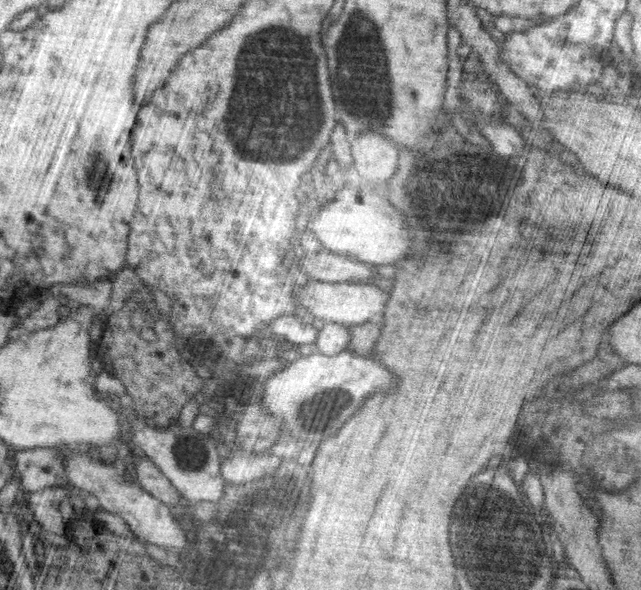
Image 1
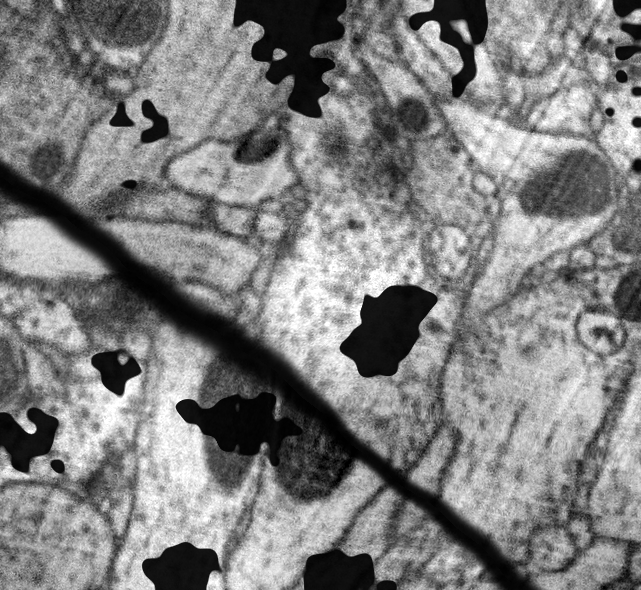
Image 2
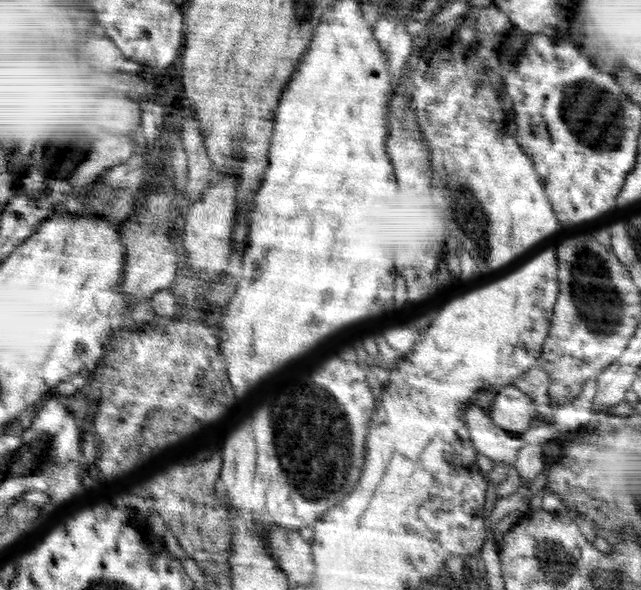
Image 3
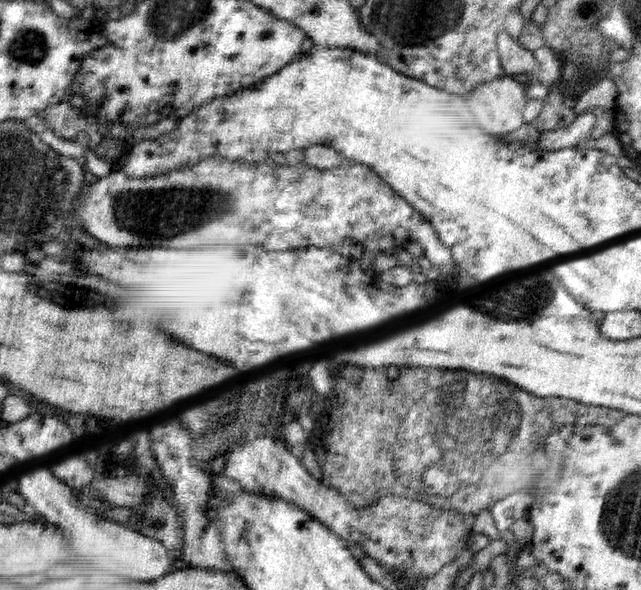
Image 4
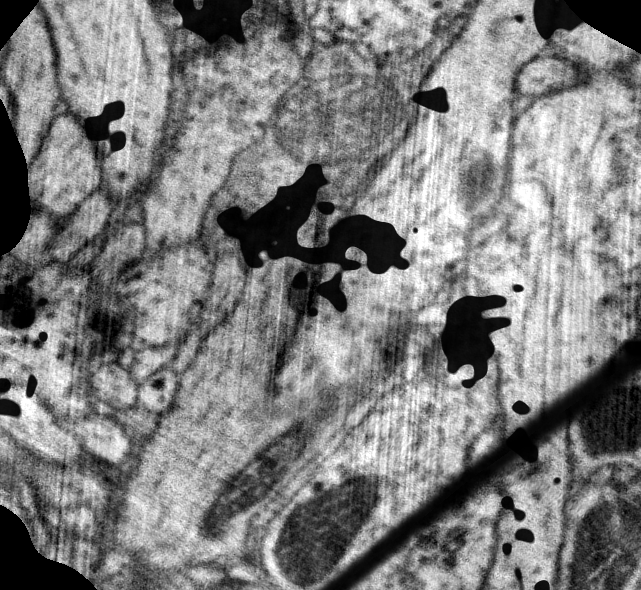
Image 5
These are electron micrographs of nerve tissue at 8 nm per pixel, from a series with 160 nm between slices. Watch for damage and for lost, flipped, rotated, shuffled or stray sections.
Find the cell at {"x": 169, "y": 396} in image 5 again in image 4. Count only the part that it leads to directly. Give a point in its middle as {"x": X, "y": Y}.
{"x": 171, "y": 443}

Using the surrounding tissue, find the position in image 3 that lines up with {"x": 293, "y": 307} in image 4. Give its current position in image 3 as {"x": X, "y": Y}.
{"x": 332, "y": 267}

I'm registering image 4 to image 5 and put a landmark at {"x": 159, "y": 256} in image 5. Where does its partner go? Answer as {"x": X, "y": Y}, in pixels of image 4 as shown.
{"x": 236, "y": 471}

